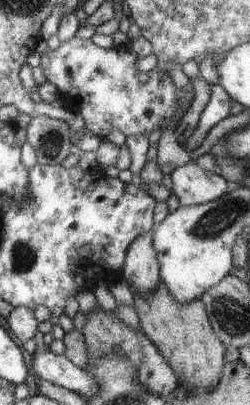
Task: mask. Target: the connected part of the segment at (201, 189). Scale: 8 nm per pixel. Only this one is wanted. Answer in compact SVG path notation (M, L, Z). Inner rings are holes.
M195 162L175 167L170 176L172 194L181 206L206 204L230 192L225 178L198 167Z

